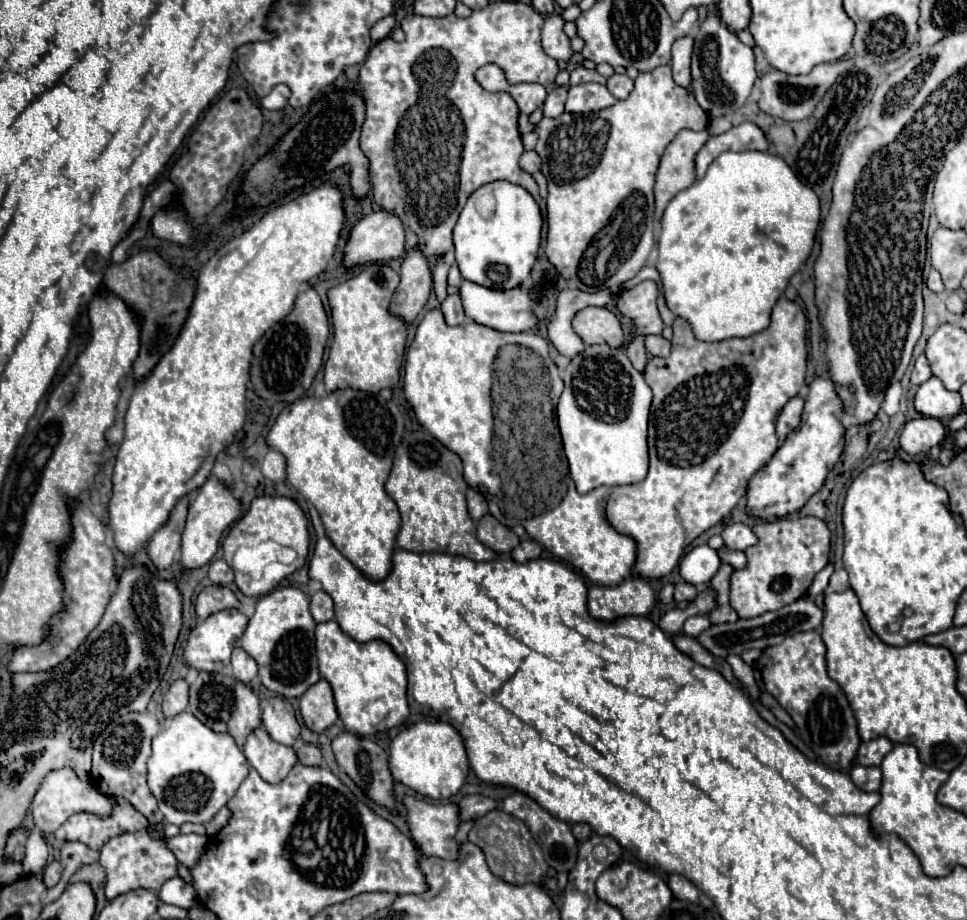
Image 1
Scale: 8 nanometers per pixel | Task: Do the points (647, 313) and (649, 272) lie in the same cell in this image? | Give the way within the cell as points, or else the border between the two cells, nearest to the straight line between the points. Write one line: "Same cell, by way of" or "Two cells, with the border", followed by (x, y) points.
Two cells, with the border (621, 289), (632, 289), (633, 287), (635, 287), (635, 285), (639, 285), (639, 283), (648, 280), (655, 281), (658, 287), (661, 288)

